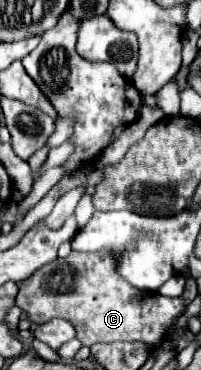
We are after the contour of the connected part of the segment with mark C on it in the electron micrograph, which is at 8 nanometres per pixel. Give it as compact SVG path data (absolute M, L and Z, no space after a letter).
M72 251L70 257L66 259L56 259L52 265L40 267L28 281L22 281L22 295L16 297L16 305L28 315L28 319L36 325L46 323L52 317L64 317L76 327L76 337L84 345L96 345L96 343L114 343L114 341L156 341L160 333L172 321L184 311L182 297L164 297L160 293L150 293L150 291L140 291L126 281L120 281L116 277L116 263L108 253L76 253Z

